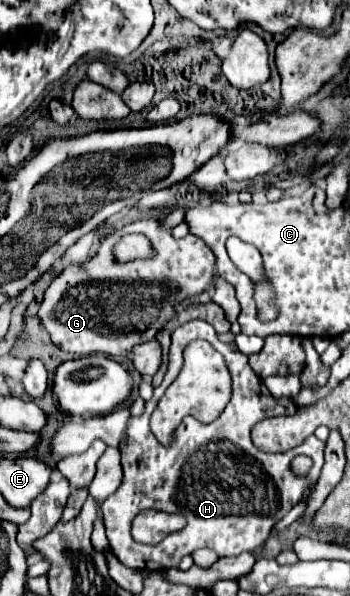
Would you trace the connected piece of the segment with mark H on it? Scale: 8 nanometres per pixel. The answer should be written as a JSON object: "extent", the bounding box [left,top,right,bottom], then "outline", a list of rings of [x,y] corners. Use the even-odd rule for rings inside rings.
{"extent":[101,320,325,572],"outline":[[[195,320],[195,322],[187,322],[183,326],[179,326],[173,332],[173,344],[171,344],[171,354],[169,354],[169,370],[161,382],[159,388],[155,388],[153,398],[147,402],[147,408],[143,412],[143,416],[139,418],[131,418],[129,426],[127,426],[127,440],[123,442],[125,446],[121,448],[121,466],[123,466],[123,482],[121,486],[101,504],[101,514],[103,514],[103,522],[105,522],[105,530],[107,530],[107,538],[111,544],[111,552],[119,558],[121,564],[133,568],[133,570],[145,570],[145,572],[155,572],[155,570],[167,570],[171,566],[175,566],[185,554],[193,554],[193,550],[199,548],[211,548],[217,550],[217,554],[241,554],[241,552],[253,552],[259,546],[263,546],[273,530],[273,526],[303,498],[303,492],[315,484],[319,480],[321,468],[323,468],[323,450],[325,450],[325,442],[317,440],[315,436],[309,436],[305,440],[305,444],[291,448],[287,452],[281,454],[269,454],[269,452],[261,452],[253,446],[251,442],[251,428],[253,424],[257,424],[259,420],[263,420],[268,416],[293,415],[297,411],[297,406],[291,398],[279,398],[275,400],[263,386],[261,378],[257,374],[253,374],[253,370],[249,370],[249,362],[247,356],[241,352],[231,350],[227,344],[223,344],[217,338],[217,332],[213,330],[213,326],[209,326],[207,322]],[[193,338],[203,338],[207,340],[213,348],[217,348],[217,352],[225,358],[225,364],[229,368],[231,374],[231,400],[229,406],[223,410],[223,414],[213,422],[213,424],[199,424],[195,420],[185,420],[181,424],[181,428],[177,430],[177,440],[173,442],[173,446],[163,446],[157,438],[153,438],[153,432],[149,428],[149,418],[157,406],[157,402],[161,400],[161,396],[165,394],[165,390],[169,388],[169,384],[177,378],[177,374],[181,372],[183,366],[183,350],[185,346],[193,340]],[[299,454],[307,454],[313,458],[313,468],[307,476],[295,476],[291,472],[289,462],[299,456]],[[145,508],[155,508],[161,512],[179,512],[181,516],[185,516],[187,526],[179,532],[169,534],[159,546],[149,546],[149,544],[139,544],[133,540],[131,536],[131,522],[133,518],[145,510]]]}

